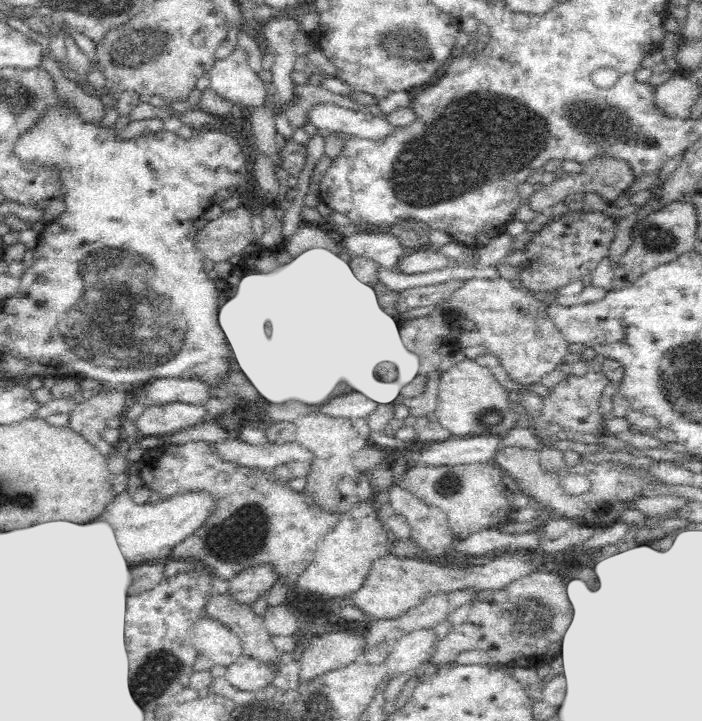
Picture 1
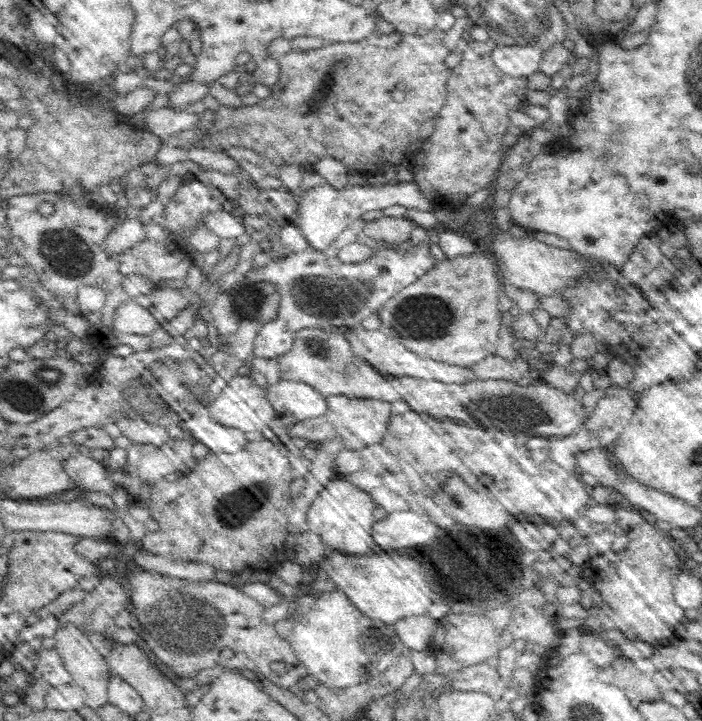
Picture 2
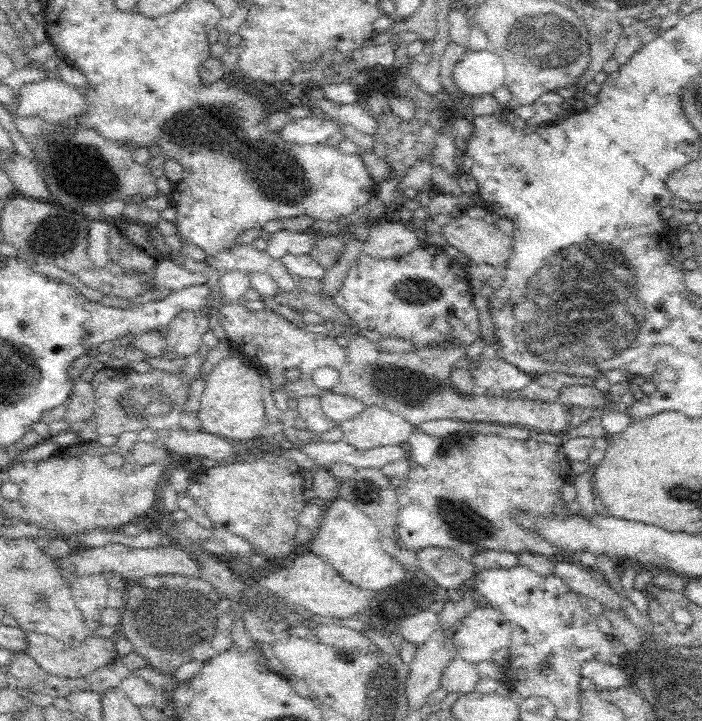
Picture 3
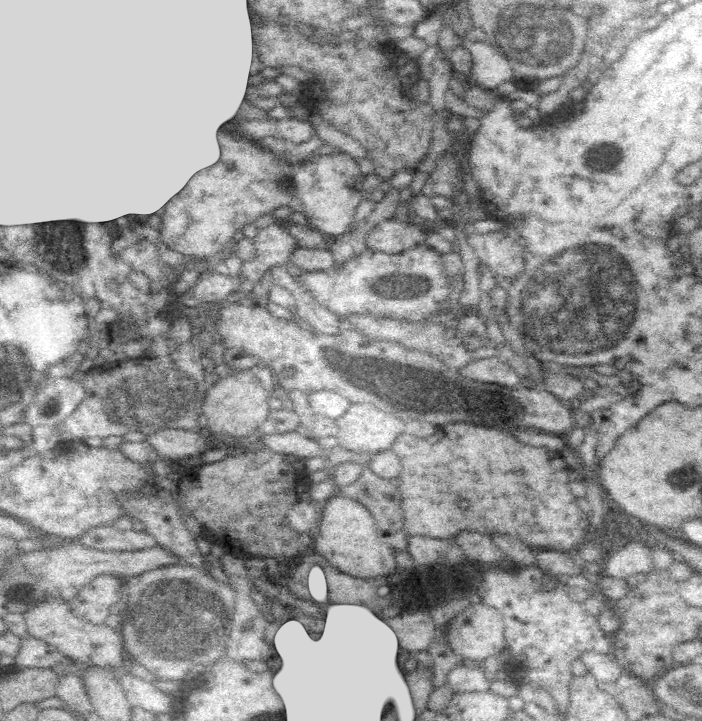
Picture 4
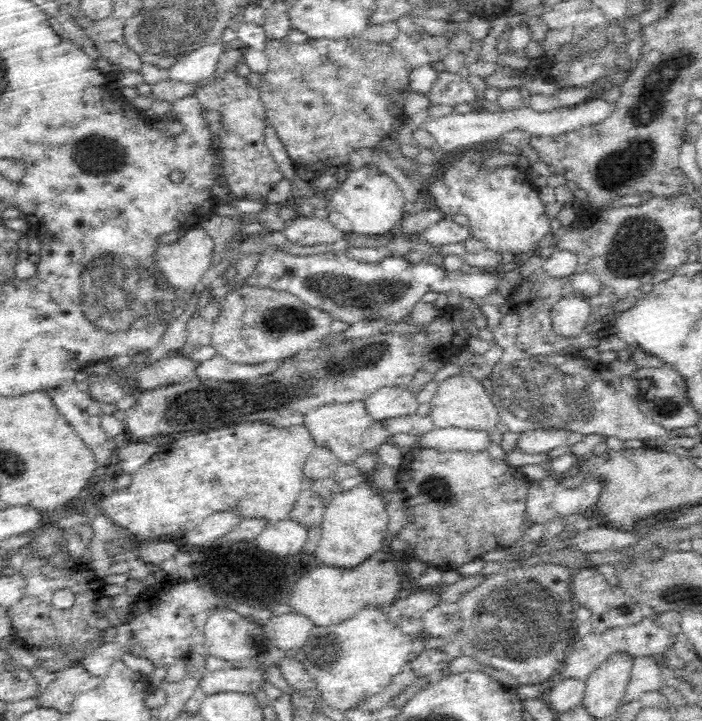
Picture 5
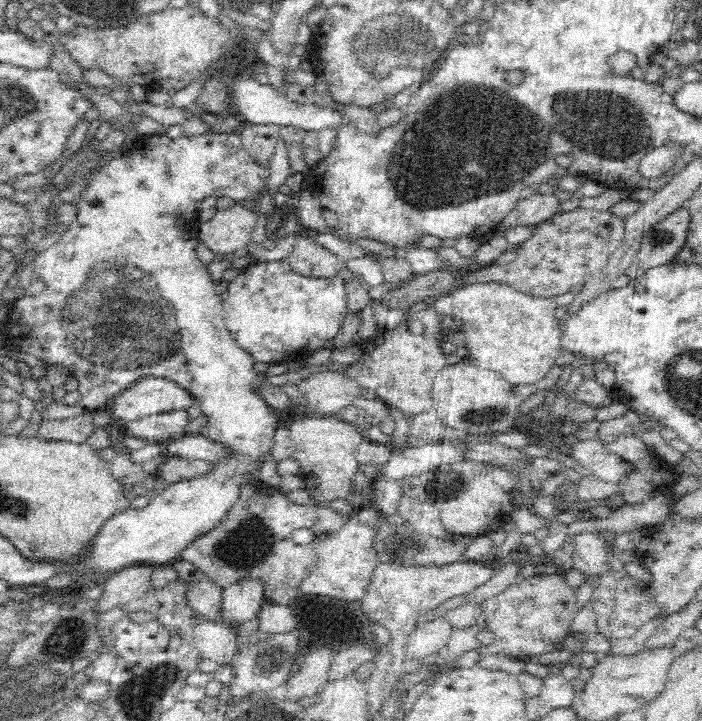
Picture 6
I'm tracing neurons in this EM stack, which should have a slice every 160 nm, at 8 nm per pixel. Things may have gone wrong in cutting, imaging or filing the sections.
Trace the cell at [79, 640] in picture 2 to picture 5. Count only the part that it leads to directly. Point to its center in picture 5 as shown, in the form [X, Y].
[603, 691]

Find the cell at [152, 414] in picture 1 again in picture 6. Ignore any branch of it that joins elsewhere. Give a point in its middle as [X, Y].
[160, 428]

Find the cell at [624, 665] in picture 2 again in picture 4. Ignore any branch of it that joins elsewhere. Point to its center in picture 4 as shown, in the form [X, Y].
[632, 692]

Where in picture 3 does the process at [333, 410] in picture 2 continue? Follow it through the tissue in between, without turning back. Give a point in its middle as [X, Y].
[375, 428]

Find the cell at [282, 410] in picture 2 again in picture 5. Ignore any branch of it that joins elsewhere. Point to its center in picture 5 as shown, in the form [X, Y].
[390, 402]

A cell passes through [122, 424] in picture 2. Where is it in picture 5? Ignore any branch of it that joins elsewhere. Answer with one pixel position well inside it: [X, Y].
[540, 442]

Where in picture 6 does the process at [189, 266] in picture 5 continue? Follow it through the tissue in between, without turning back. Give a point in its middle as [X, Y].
[227, 230]

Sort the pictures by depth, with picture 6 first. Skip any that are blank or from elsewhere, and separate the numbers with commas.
6, 1, 3, 4, 5, 2

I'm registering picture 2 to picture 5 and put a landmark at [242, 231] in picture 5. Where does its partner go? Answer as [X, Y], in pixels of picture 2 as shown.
[459, 231]

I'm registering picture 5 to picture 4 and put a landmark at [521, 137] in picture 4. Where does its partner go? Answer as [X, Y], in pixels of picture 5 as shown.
[180, 137]

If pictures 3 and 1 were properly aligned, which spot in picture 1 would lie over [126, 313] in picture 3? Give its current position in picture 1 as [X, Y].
[575, 313]

